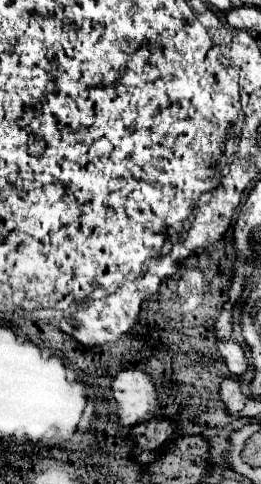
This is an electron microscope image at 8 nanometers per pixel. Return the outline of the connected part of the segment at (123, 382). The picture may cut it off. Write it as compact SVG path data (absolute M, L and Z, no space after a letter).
M122 370L108 386L116 402L116 418L120 428L134 426L158 412L158 394L154 380L142 370Z

